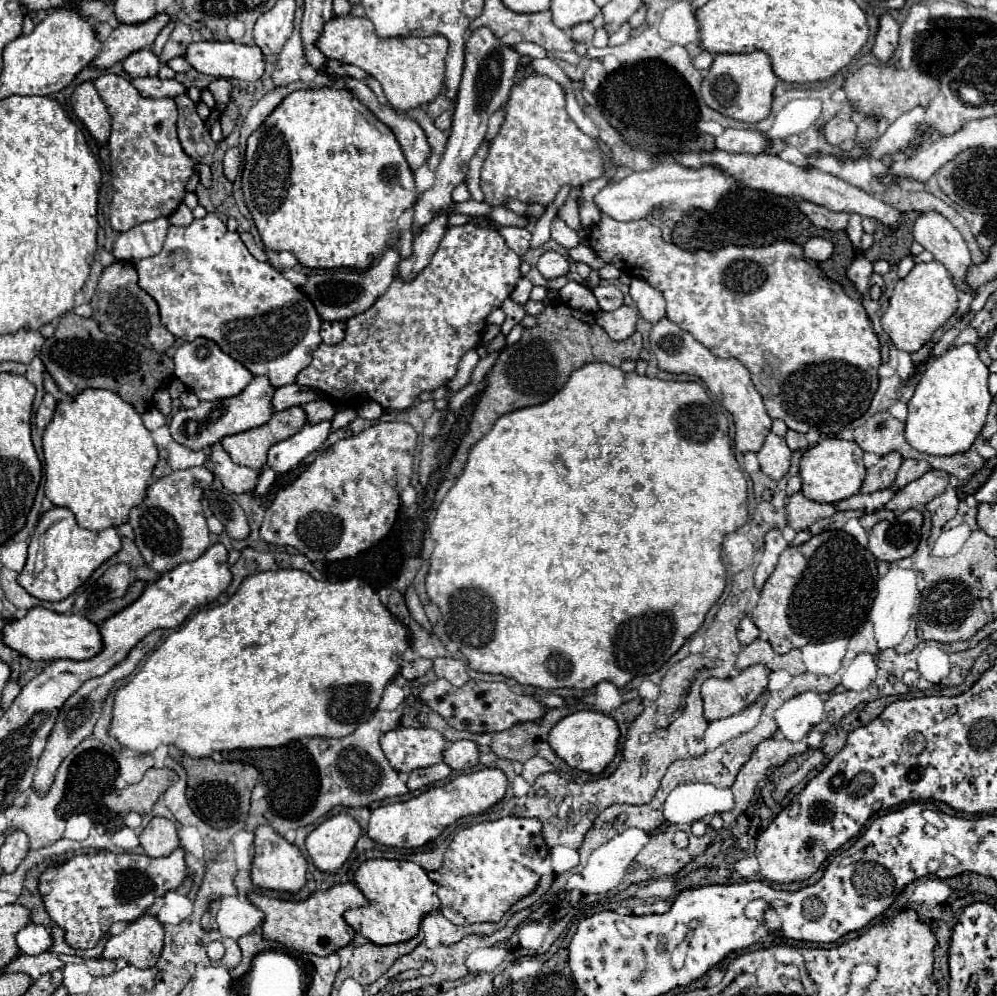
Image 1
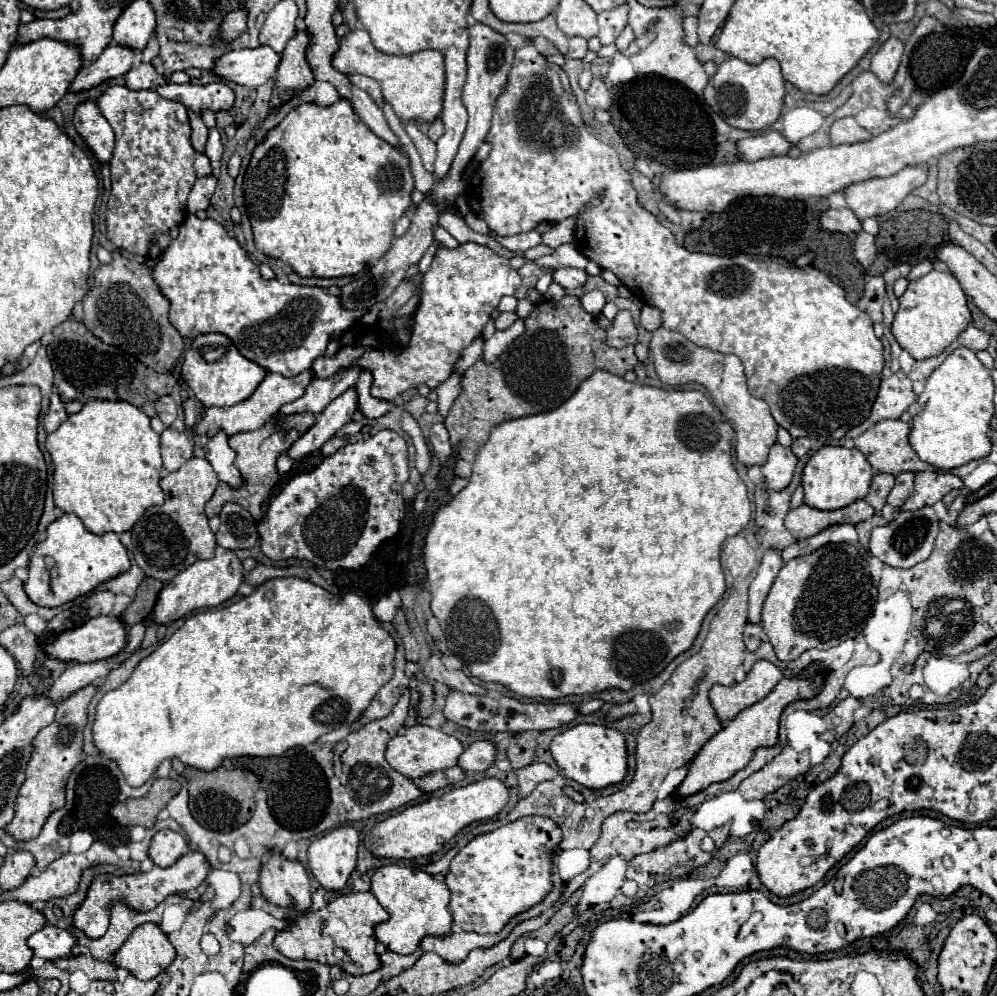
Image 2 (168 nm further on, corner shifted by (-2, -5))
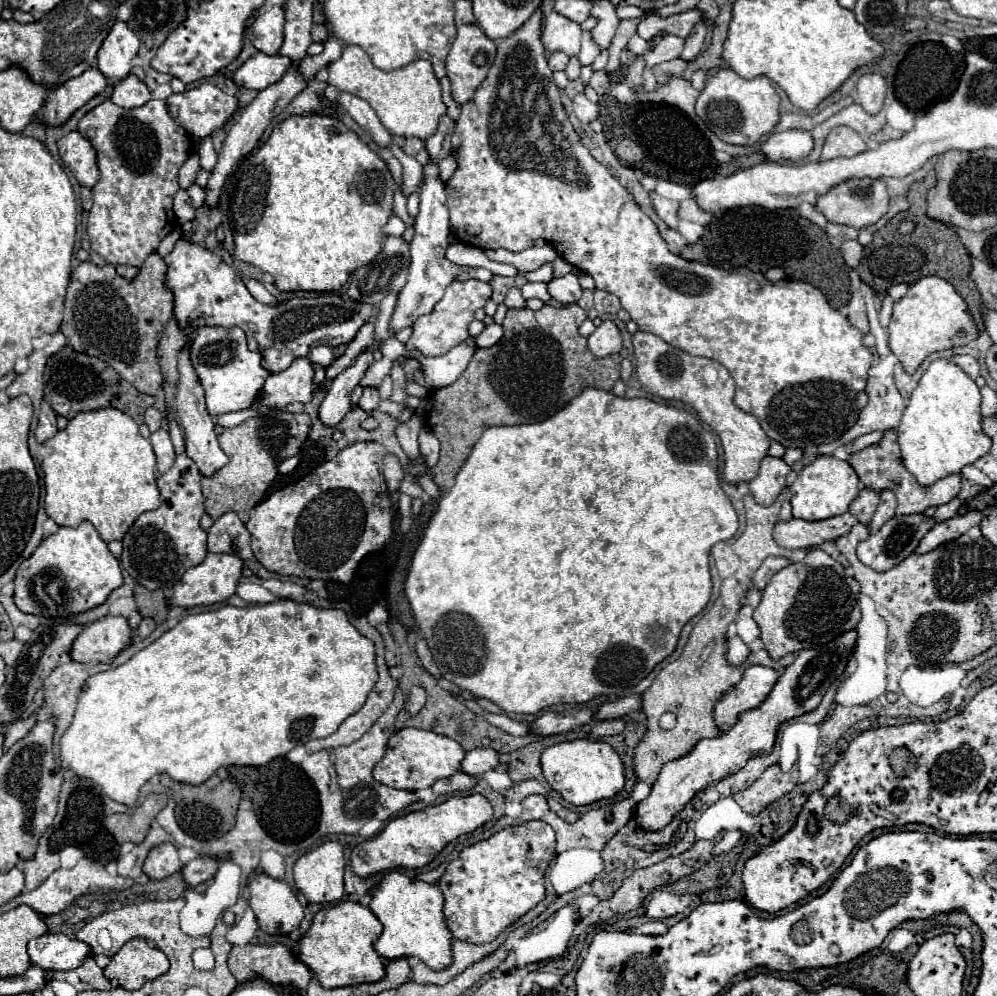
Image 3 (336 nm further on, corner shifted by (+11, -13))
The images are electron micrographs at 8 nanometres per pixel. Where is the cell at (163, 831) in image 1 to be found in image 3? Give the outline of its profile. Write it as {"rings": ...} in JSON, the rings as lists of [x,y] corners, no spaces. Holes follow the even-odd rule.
{"rings":[[[160,844],[154,848],[144,864],[144,874],[148,874],[152,880],[164,880],[178,872],[182,868],[182,862],[178,858],[178,850],[174,844]]]}

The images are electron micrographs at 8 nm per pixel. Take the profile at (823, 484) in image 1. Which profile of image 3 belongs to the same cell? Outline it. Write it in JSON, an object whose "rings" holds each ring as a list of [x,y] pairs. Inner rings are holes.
{"rings":[[[820,456],[816,462],[800,470],[798,478],[790,486],[790,492],[792,492],[790,502],[792,502],[794,518],[826,520],[826,518],[848,512],[850,502],[858,496],[860,490],[858,490],[858,476],[848,462],[838,460],[834,456]]]}

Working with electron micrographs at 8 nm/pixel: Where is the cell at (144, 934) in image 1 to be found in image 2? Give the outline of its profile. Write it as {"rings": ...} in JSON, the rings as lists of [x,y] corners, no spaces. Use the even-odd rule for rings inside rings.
{"rings":[[[141,924],[137,926],[127,942],[113,954],[113,964],[129,970],[139,980],[151,980],[161,974],[175,960],[175,948],[167,940],[167,934],[157,924]]]}

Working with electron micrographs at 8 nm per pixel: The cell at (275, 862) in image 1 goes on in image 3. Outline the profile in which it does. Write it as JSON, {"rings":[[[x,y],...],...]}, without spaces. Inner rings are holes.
{"rings":[[[258,874],[248,884],[250,908],[266,934],[290,934],[304,918],[304,910],[284,880]]]}

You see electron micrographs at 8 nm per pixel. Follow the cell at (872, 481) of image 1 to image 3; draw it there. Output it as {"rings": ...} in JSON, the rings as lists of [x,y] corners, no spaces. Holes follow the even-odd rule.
{"rings":[[[864,488],[858,498],[850,504],[850,512],[858,518],[860,524],[868,524],[876,512],[876,506],[880,502],[880,494],[874,492],[874,490],[868,490]]]}

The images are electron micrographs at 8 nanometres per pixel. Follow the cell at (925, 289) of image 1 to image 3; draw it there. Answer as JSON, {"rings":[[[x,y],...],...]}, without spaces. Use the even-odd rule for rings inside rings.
{"rings":[[[926,276],[912,284],[906,296],[894,304],[894,314],[888,326],[890,350],[896,354],[908,374],[914,374],[924,358],[932,352],[968,346],[978,338],[978,328],[968,312],[968,304],[956,292],[956,288],[938,276]]]}

